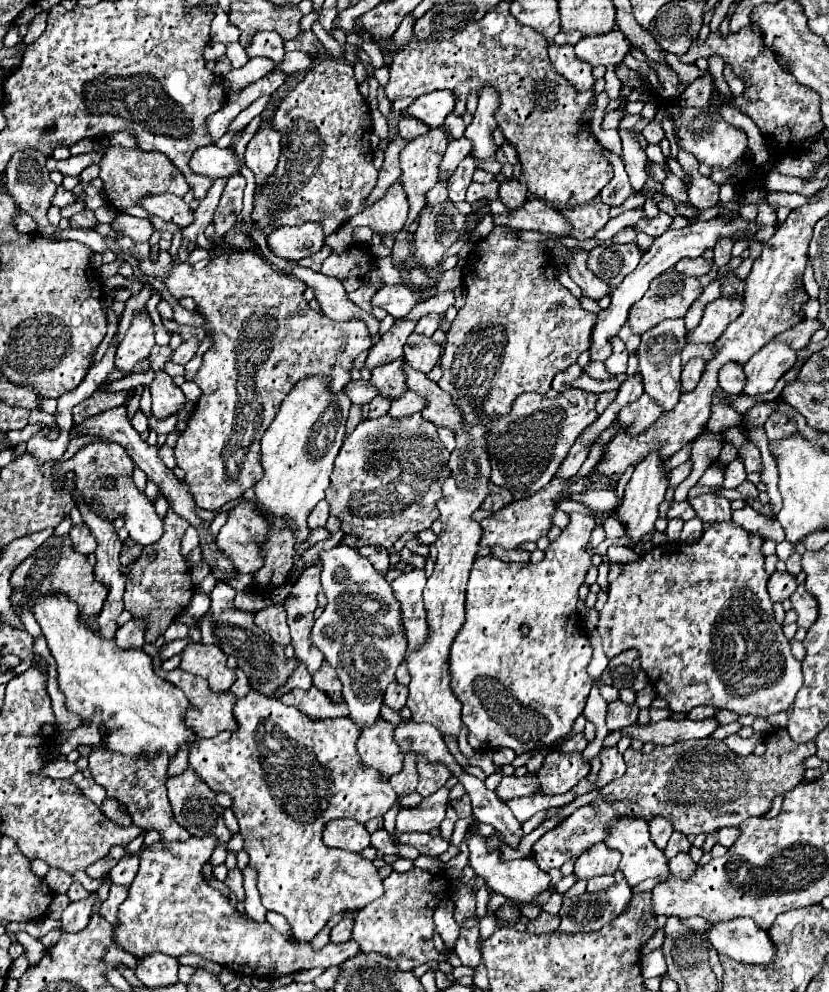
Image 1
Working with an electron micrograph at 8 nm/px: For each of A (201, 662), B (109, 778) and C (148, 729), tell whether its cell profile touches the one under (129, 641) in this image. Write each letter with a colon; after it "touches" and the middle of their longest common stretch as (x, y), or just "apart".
A: apart
B: apart
C: touches (125, 647)

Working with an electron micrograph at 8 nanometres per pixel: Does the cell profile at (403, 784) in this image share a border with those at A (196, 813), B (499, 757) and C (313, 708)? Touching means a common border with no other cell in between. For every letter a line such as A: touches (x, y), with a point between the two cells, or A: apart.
A: apart
B: apart
C: apart

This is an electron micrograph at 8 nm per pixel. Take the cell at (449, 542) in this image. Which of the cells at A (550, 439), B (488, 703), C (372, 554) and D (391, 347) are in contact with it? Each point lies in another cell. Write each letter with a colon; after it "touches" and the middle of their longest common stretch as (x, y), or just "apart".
A: touches (485, 448)
B: touches (452, 644)
C: apart
D: apart

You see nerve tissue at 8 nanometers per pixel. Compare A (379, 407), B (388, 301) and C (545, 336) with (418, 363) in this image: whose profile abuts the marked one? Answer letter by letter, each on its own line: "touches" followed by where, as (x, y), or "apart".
A: apart
B: apart
C: touches (441, 354)

